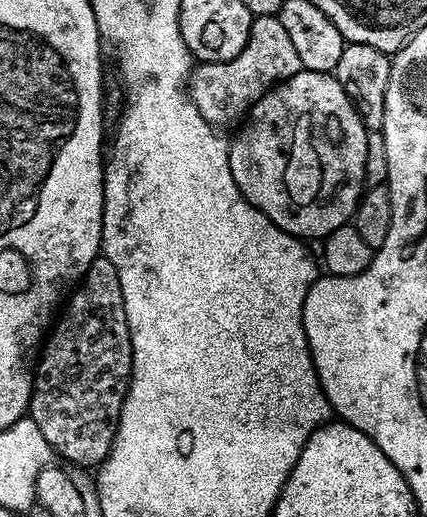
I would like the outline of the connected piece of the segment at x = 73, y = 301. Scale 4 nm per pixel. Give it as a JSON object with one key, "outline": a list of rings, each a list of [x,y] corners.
{"outline":[[[104,256],[94,258],[86,270],[86,277],[75,290],[78,291],[71,296],[70,303],[69,298],[65,303],[67,306],[62,319],[60,314],[41,347],[34,367],[34,387],[30,393],[28,417],[34,421],[36,428],[40,428],[44,440],[48,440],[59,459],[67,458],[67,463],[76,466],[97,468],[110,455],[118,431],[120,412],[130,387],[132,340],[124,312],[124,296],[112,260]]]}

